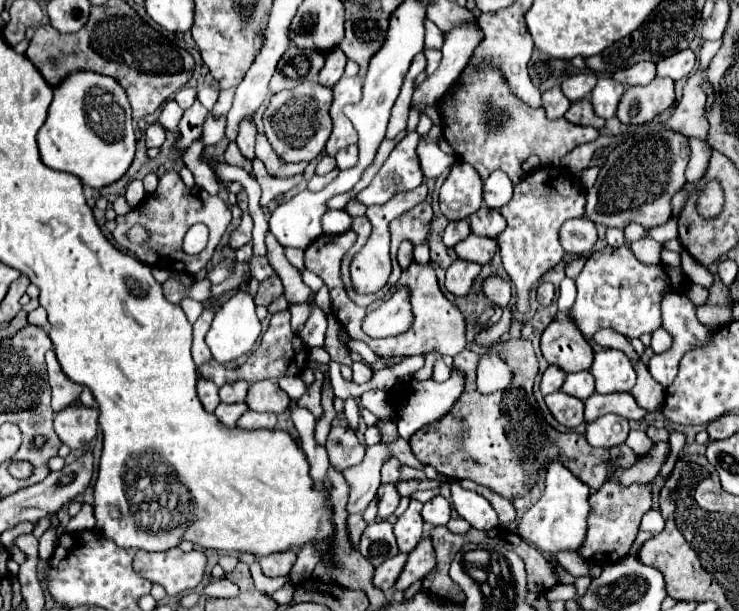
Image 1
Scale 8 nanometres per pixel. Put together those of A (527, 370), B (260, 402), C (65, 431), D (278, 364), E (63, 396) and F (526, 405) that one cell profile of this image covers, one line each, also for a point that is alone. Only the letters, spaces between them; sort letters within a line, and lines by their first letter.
A F
B
C
D
E

